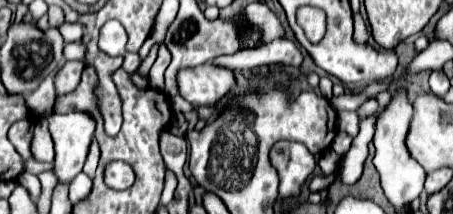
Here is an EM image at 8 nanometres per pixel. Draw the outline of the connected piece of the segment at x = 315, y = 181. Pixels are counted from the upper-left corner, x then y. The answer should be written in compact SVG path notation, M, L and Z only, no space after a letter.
M331 174L330 176L317 176L314 175L310 178L310 190L322 190L322 188L328 188L330 182L336 180L336 174Z

